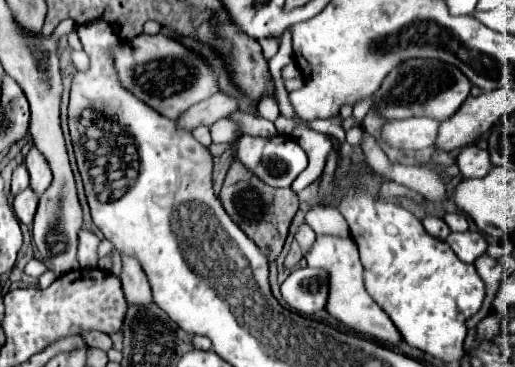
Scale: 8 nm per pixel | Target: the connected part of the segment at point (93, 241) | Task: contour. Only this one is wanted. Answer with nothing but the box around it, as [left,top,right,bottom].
[78,230,100,268]

